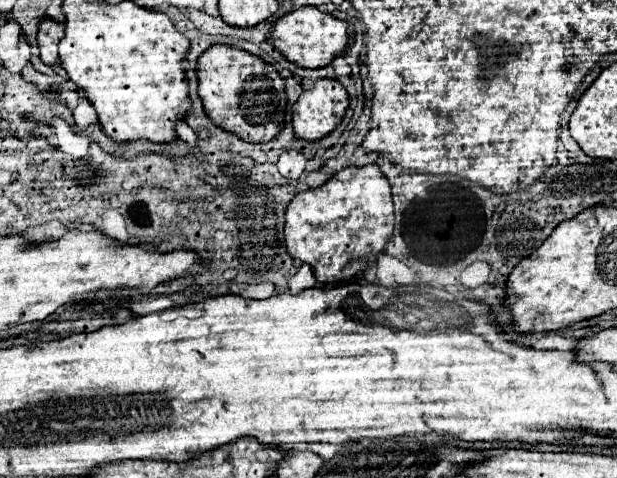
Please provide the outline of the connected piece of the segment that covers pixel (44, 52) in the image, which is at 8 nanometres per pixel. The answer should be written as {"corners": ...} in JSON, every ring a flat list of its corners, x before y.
{"corners":[[43,17,37,31,37,45,39,45,39,57,45,65,59,63,57,43,61,37,63,37,63,23,53,21,51,17]]}

